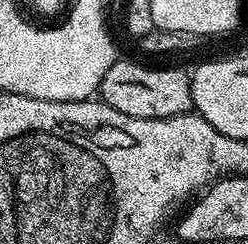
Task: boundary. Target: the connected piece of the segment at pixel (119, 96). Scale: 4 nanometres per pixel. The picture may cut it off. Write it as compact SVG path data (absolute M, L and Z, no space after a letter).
M115 60L112 67L108 67L108 75L104 75L100 100L116 111L124 111L124 115L132 115L136 119L164 119L175 117L181 113L188 113L194 109L194 100L190 90L191 74L182 69L149 69L146 65L137 65L134 61Z

